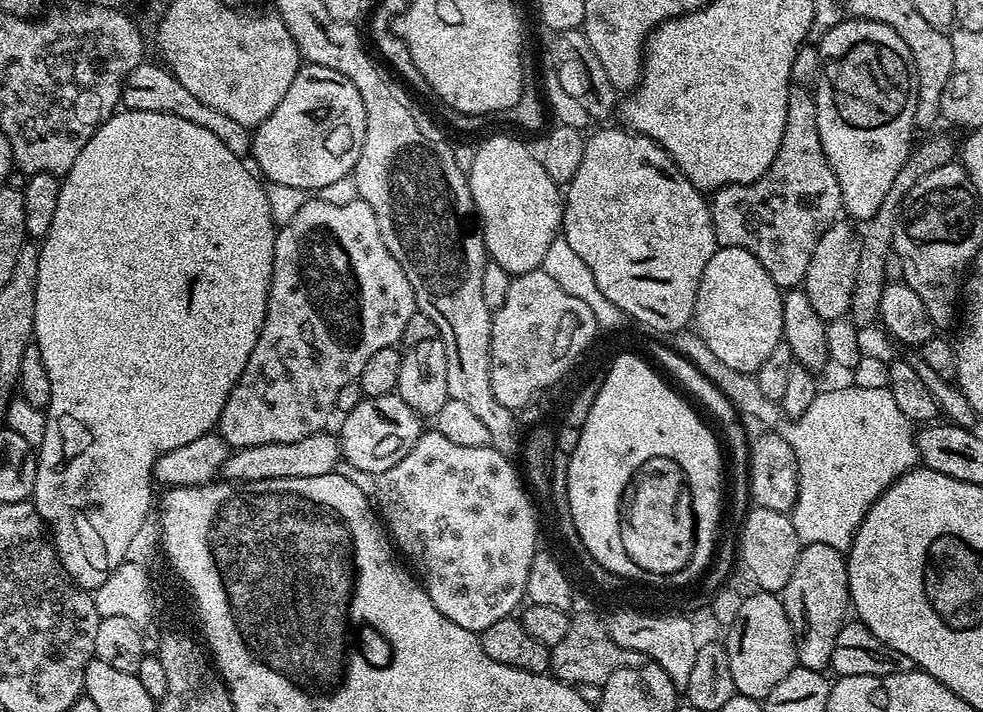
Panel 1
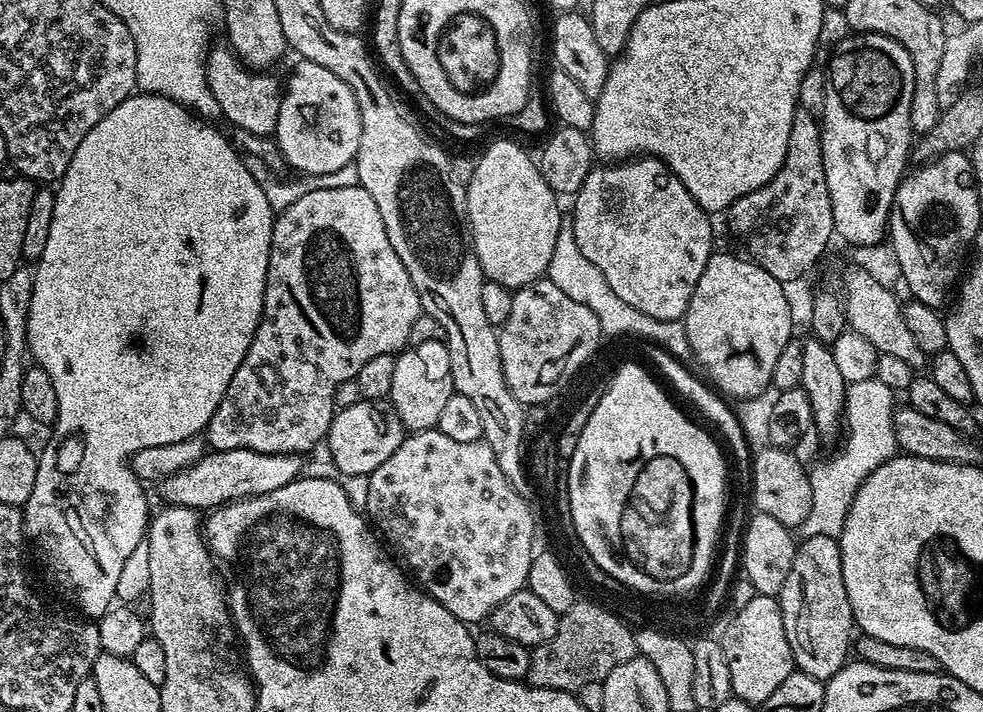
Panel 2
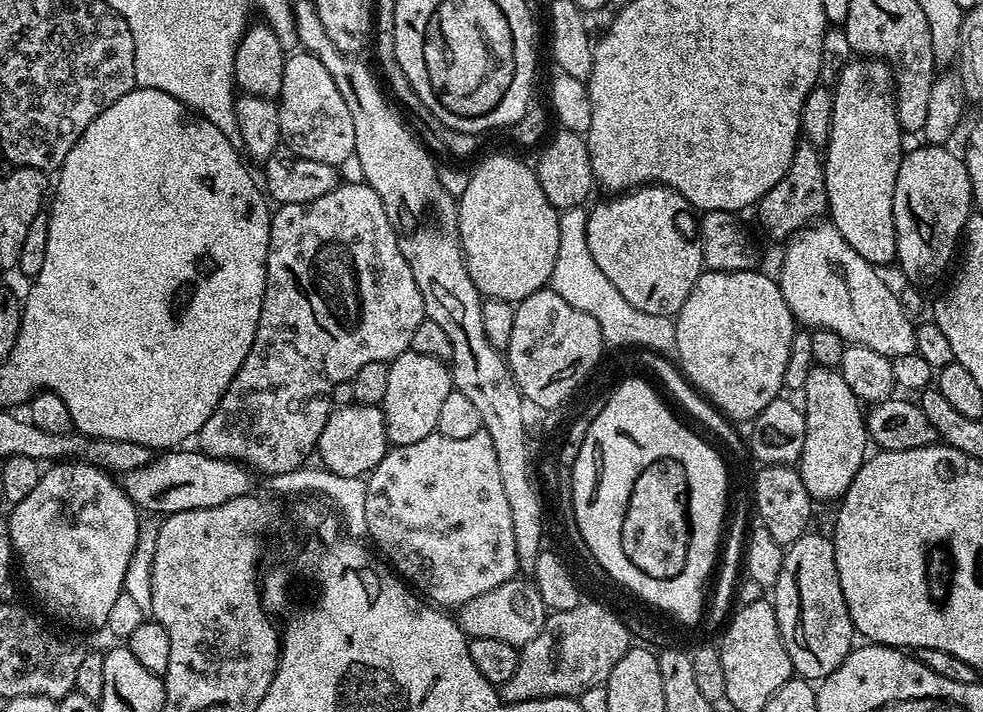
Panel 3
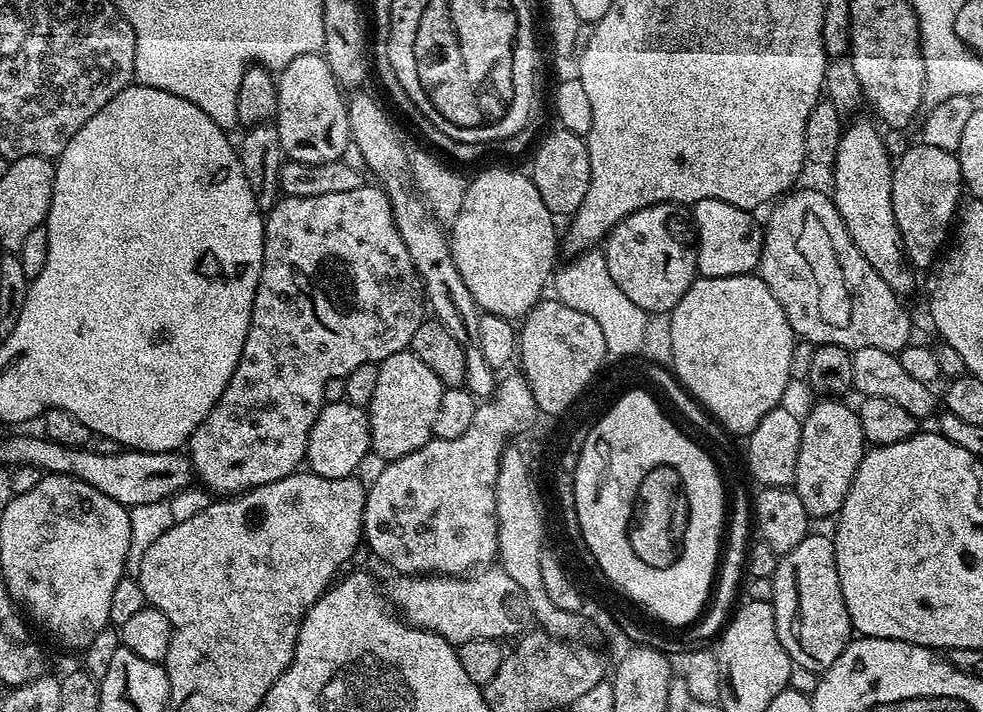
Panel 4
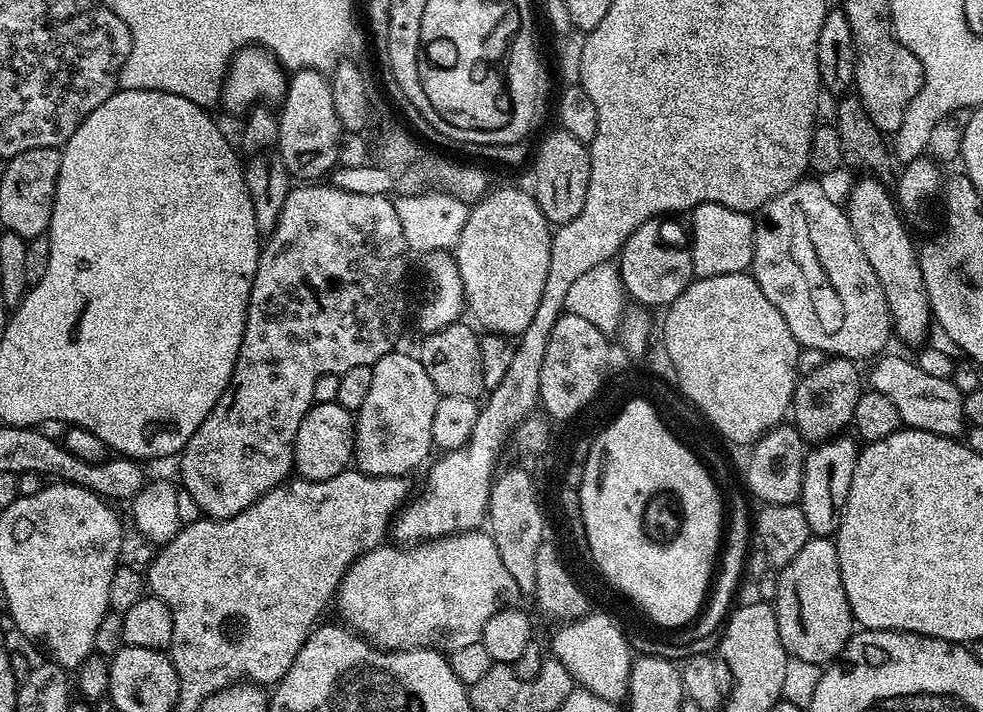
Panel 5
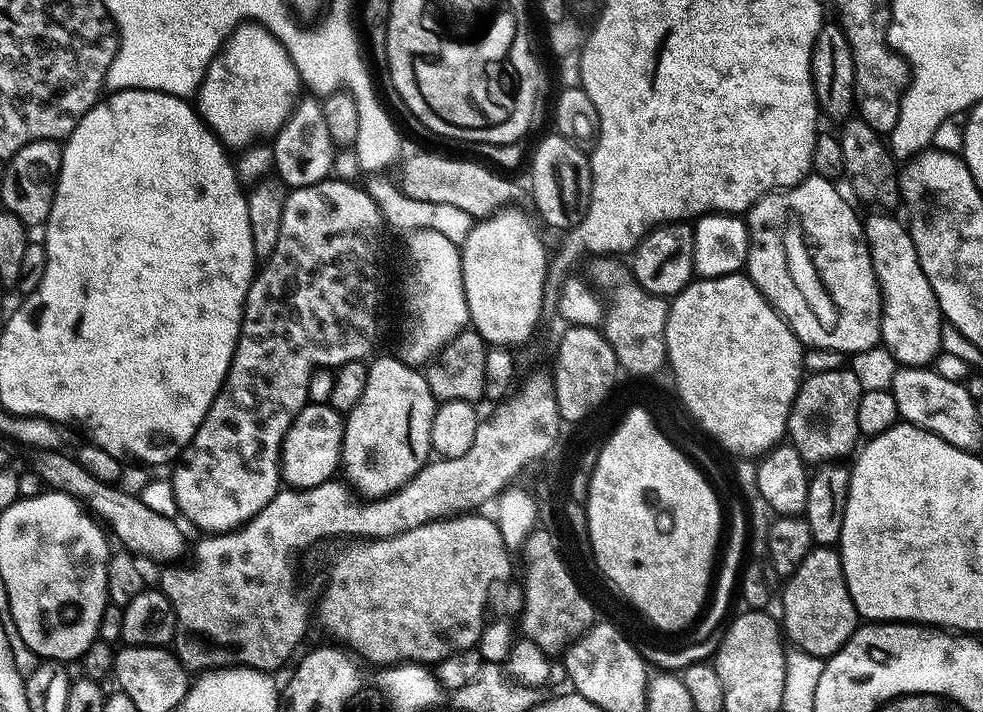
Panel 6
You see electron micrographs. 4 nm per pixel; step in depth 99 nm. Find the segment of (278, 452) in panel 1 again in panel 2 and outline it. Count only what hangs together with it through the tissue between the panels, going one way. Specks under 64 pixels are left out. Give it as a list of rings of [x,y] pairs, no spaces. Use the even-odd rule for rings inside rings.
[[[245,448],[221,452],[212,450],[194,462],[194,466],[186,466],[186,470],[178,470],[178,474],[162,481],[158,491],[164,495],[165,505],[211,510],[232,500],[270,494],[270,490],[279,490],[281,486],[300,479],[305,471],[304,460],[300,454],[262,454]]]

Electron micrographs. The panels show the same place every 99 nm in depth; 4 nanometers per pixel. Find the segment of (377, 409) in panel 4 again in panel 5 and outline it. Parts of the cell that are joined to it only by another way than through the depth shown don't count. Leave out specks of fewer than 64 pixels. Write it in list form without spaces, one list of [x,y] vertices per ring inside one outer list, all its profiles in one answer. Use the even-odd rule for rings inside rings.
[[[399,350],[387,352],[377,364],[372,365],[374,379],[370,382],[370,390],[362,402],[360,411],[355,413],[356,442],[354,445],[354,464],[367,476],[403,476],[407,477],[420,463],[429,459],[428,451],[433,451],[430,422],[434,422],[434,409],[438,407],[439,396],[434,390],[434,382],[426,370],[422,370],[422,362],[415,355]]]

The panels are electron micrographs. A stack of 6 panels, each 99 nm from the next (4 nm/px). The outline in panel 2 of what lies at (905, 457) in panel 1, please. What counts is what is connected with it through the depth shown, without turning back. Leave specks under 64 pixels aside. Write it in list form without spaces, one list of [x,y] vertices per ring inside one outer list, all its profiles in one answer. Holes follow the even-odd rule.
[[[874,378],[847,385],[842,421],[844,441],[829,460],[811,465],[808,477],[812,491],[812,509],[810,514],[806,514],[806,522],[799,526],[798,532],[801,537],[839,537],[846,522],[846,514],[850,510],[850,502],[854,502],[854,494],[858,494],[862,482],[871,472],[878,470],[878,466],[897,455],[892,417],[898,407],[896,400],[897,397],[890,390],[890,386],[885,386]]]

